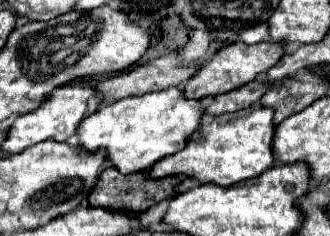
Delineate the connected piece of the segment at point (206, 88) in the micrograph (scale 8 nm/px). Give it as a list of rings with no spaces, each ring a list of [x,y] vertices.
[[[235,42],[231,46],[223,46],[221,50],[215,52],[211,62],[205,62],[199,68],[199,72],[187,82],[185,96],[191,96],[191,98],[215,96],[215,94],[239,88],[247,82],[253,82],[259,74],[273,68],[281,60],[283,54],[285,54],[285,42],[259,42],[253,46],[249,46],[245,42]]]

